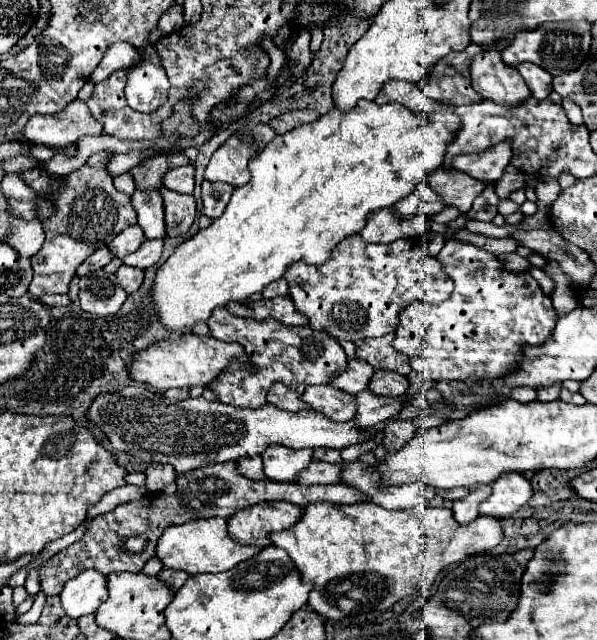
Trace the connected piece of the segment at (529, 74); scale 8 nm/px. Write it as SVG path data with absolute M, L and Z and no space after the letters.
M520 63L520 67L516 67L516 69L524 77L534 99L546 99L550 95L552 75L548 71L544 71L542 67L538 67L534 63Z

